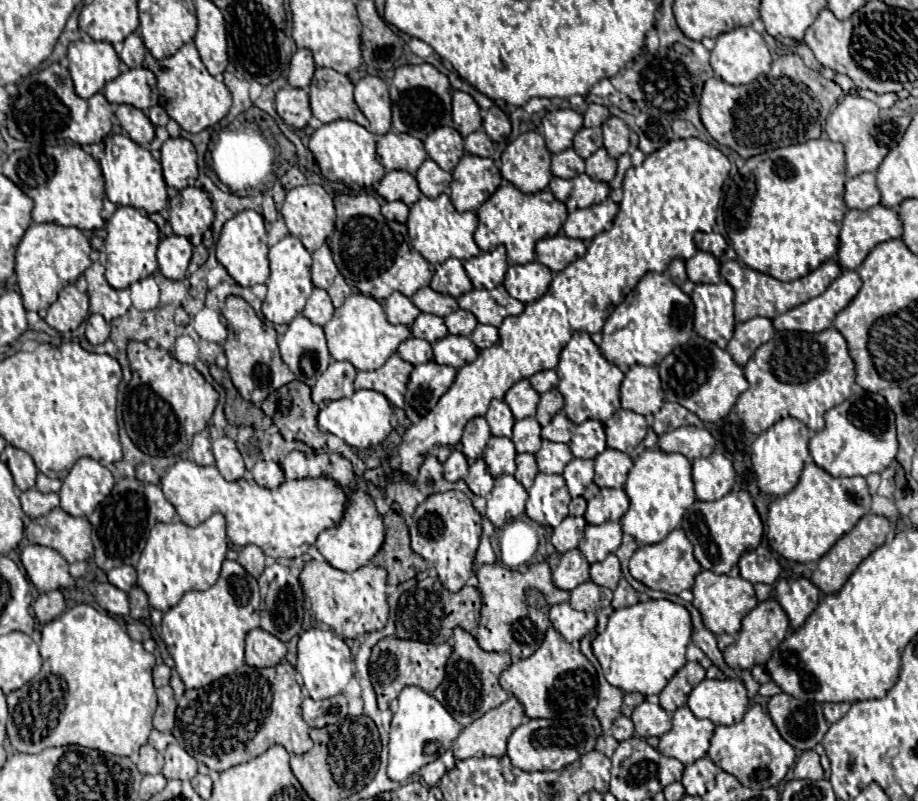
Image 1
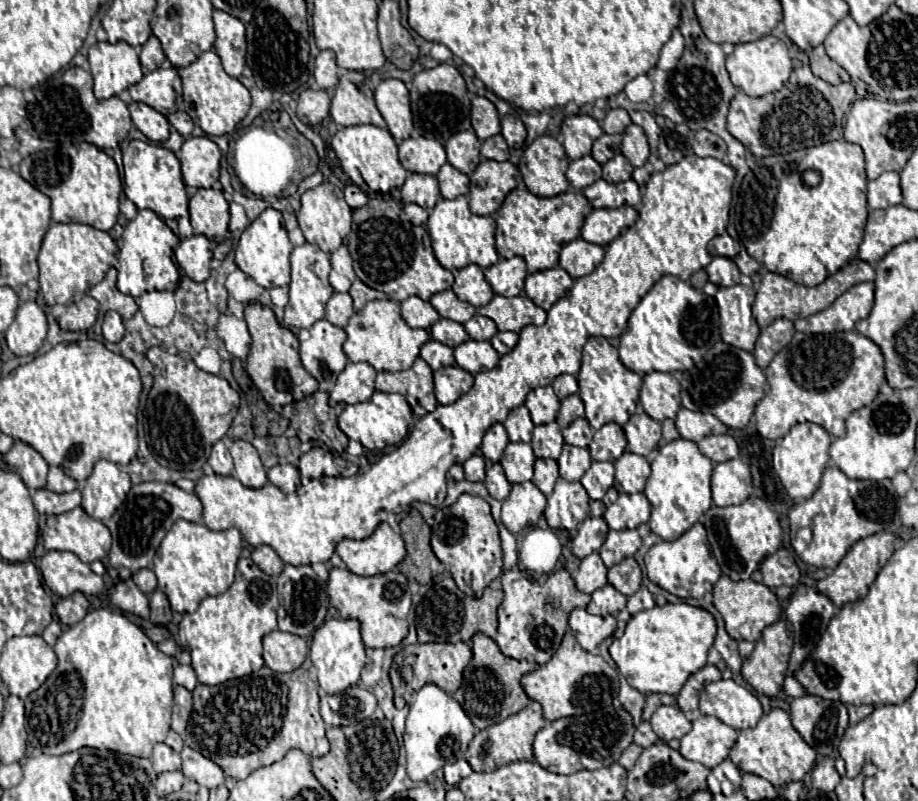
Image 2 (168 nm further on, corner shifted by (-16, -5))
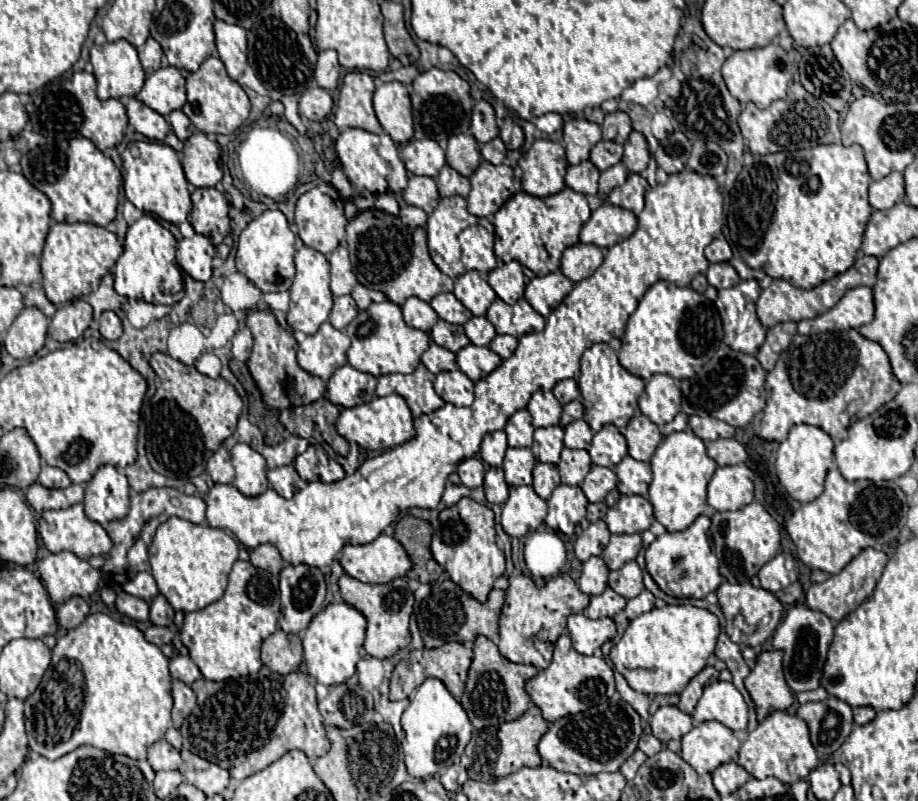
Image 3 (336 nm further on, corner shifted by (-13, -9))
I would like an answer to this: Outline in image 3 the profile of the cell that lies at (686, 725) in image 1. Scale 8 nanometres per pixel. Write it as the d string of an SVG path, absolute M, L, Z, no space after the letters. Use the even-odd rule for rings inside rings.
M705 721L681 739L681 757L699 773L713 773L721 763L737 759L739 739L719 721Z

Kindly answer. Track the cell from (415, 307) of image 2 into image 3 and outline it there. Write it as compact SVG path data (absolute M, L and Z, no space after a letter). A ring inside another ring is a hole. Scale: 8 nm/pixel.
M409 297L405 301L405 305L401 307L403 309L403 319L409 327L413 329L419 329L419 331L425 331L429 333L431 327L437 323L437 313L433 311L433 307L417 297Z

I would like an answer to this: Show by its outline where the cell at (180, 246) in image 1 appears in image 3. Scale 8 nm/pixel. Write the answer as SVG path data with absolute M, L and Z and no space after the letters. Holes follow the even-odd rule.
M203 235L183 239L177 245L177 263L195 281L207 281L211 277L211 259L213 259L213 255L215 255L215 247Z

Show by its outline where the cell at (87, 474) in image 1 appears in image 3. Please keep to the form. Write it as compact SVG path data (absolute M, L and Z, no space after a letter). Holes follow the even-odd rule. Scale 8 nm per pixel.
M101 465L93 479L85 485L83 505L85 515L99 525L125 517L129 511L127 477L111 465Z

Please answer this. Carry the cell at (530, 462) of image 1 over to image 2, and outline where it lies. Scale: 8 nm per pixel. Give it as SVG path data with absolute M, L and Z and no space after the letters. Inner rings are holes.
M536 459L532 481L544 495L552 493L558 477L560 477L558 475L558 463L554 459Z

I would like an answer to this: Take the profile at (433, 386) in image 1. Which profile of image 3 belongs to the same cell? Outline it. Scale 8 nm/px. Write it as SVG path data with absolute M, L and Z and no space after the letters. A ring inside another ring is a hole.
M459 369L439 373L435 377L433 387L435 387L435 393L447 403L461 405L461 407L467 407L473 403L473 381Z

